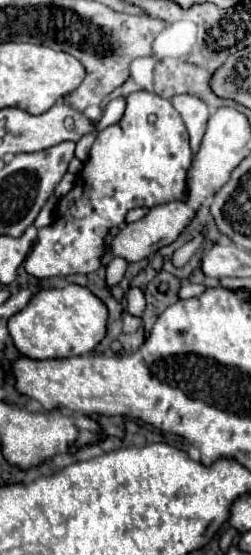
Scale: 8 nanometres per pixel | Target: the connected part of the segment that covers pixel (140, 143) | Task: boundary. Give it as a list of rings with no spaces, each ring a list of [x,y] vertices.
[[[136,91],[136,93],[130,93],[130,95],[126,97],[126,101],[128,101],[128,107],[126,107],[126,113],[124,113],[124,117],[120,119],[120,123],[118,123],[118,125],[112,125],[112,127],[106,127],[104,131],[98,133],[98,137],[96,137],[96,141],[94,141],[94,145],[92,145],[92,149],[90,149],[90,157],[88,157],[88,161],[84,163],[84,169],[78,173],[74,187],[70,189],[68,195],[64,195],[64,197],[60,199],[60,205],[58,205],[58,219],[54,221],[54,225],[44,227],[44,229],[38,231],[38,239],[36,239],[36,243],[34,243],[32,251],[30,251],[30,255],[28,255],[26,261],[24,261],[24,267],[26,267],[26,271],[28,271],[30,275],[34,275],[34,277],[38,277],[38,279],[44,279],[44,277],[54,277],[54,275],[72,275],[72,273],[92,273],[92,271],[96,271],[96,269],[102,265],[100,259],[102,259],[102,255],[104,255],[104,239],[106,239],[108,231],[110,231],[112,227],[122,225],[122,223],[124,223],[124,217],[126,217],[126,213],[128,213],[130,209],[134,209],[134,207],[148,207],[148,209],[150,209],[150,207],[156,207],[156,203],[168,203],[168,201],[172,201],[172,199],[180,199],[180,195],[184,193],[184,179],[186,179],[188,167],[192,165],[192,151],[190,151],[190,145],[188,145],[188,133],[186,133],[186,127],[184,127],[184,123],[182,123],[182,119],[180,119],[180,113],[172,107],[172,103],[170,103],[168,99],[162,99],[162,97],[158,97],[156,93],[150,93],[150,91]]]

